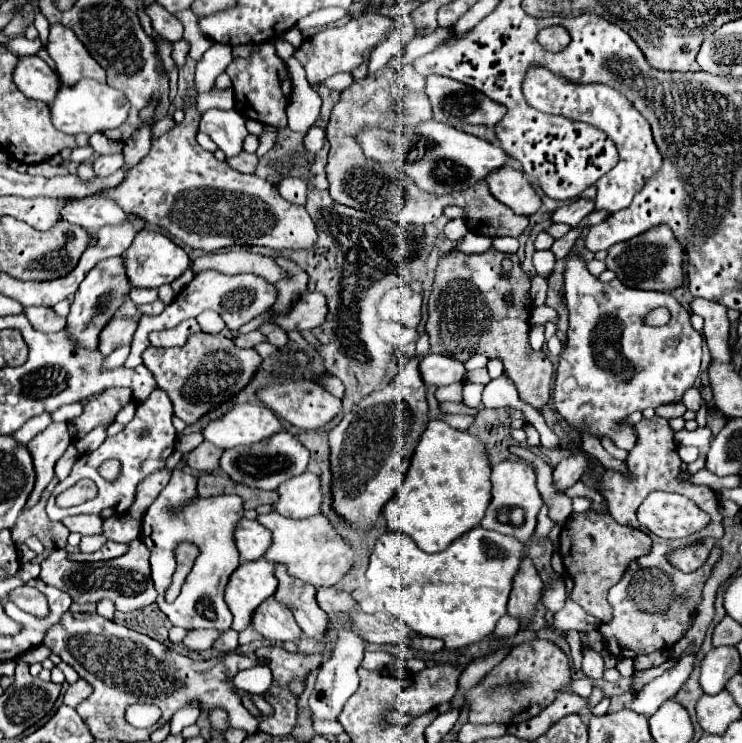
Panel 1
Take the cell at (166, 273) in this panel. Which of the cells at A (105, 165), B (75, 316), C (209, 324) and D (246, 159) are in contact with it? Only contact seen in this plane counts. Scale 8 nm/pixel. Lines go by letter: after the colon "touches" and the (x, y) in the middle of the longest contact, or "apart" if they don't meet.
A: apart
B: touches (125, 272)
C: apart
D: apart

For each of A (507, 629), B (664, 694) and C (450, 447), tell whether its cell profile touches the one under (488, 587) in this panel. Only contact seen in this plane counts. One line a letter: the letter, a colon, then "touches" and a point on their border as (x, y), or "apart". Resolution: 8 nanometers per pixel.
A: touches (497, 622)
B: apart
C: touches (436, 551)

